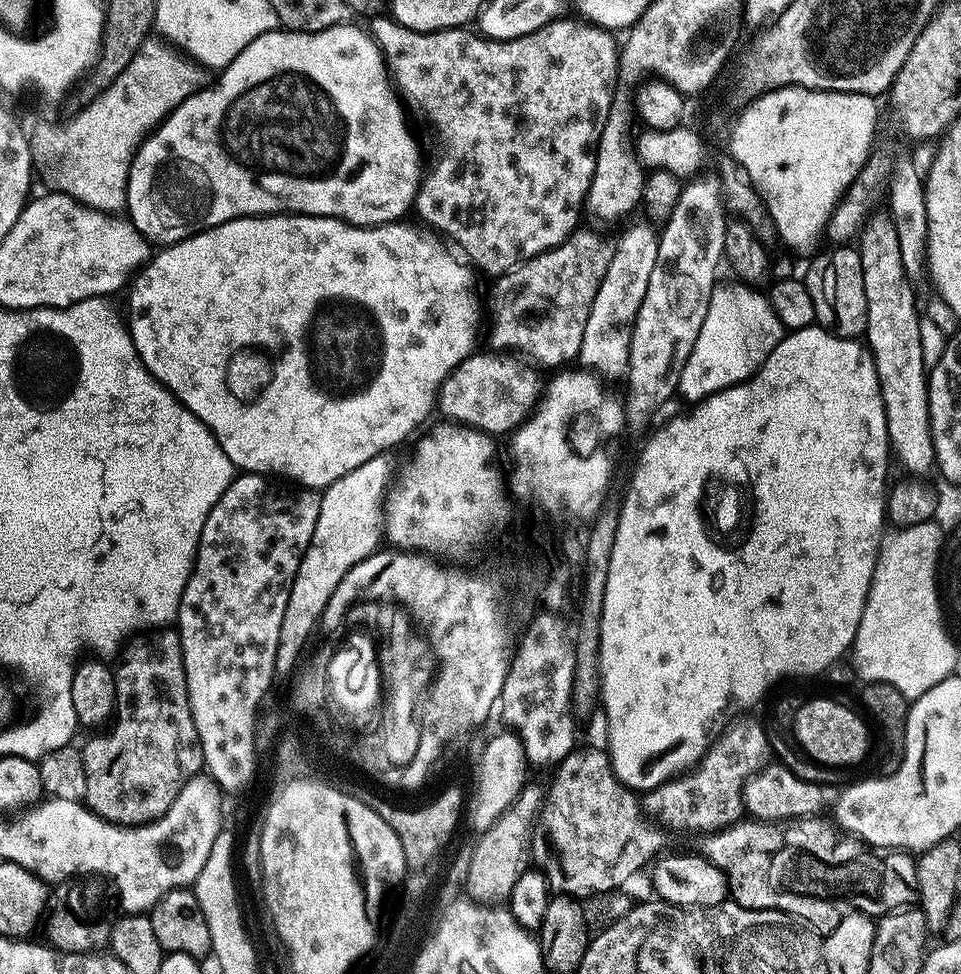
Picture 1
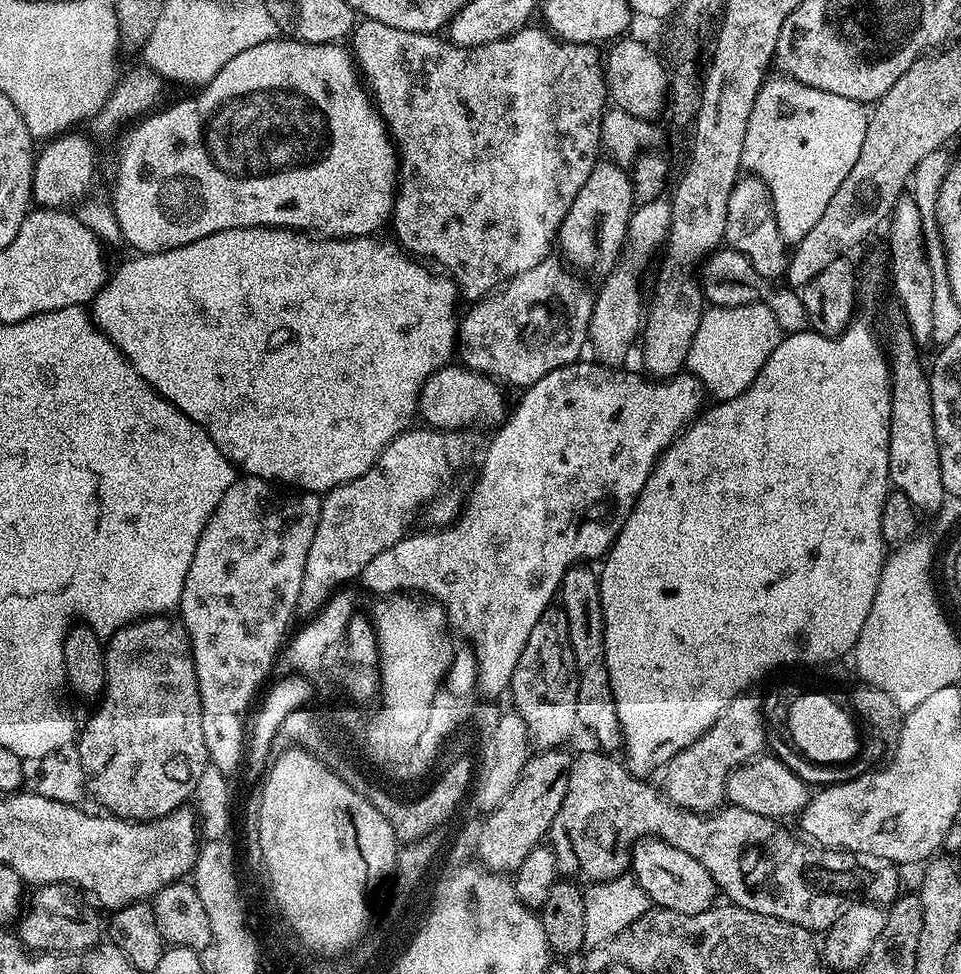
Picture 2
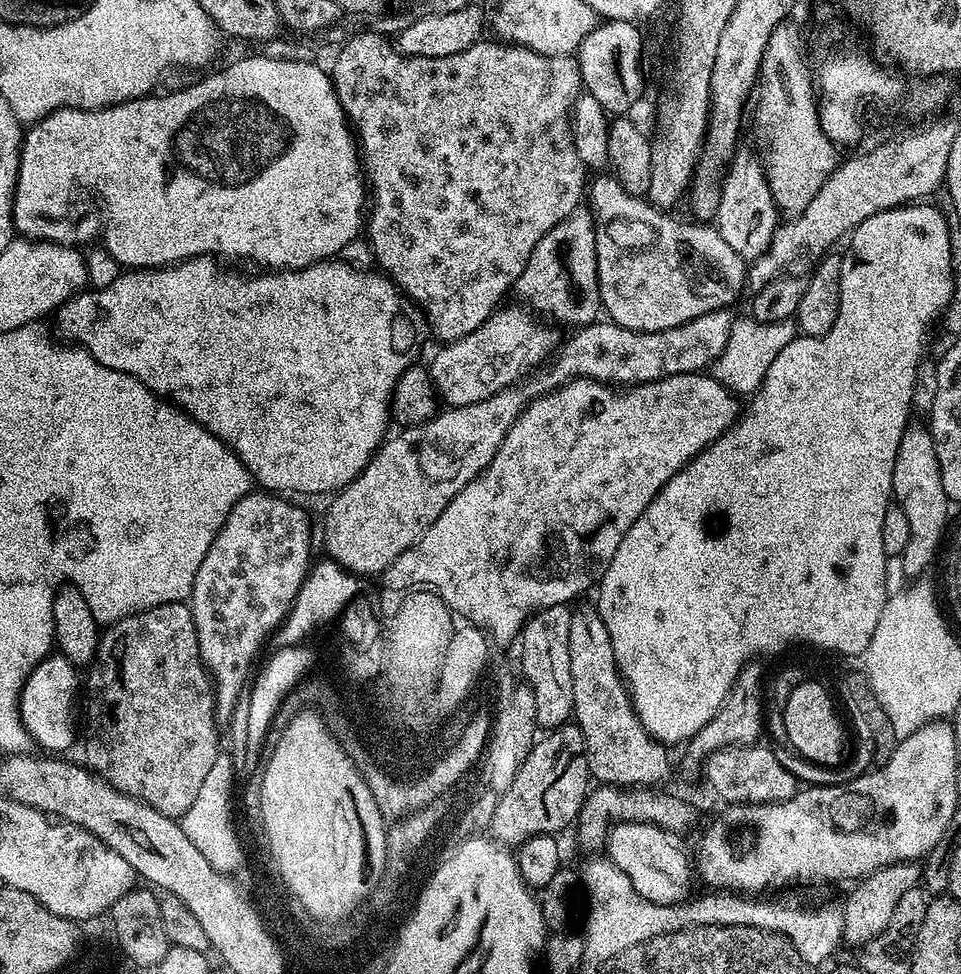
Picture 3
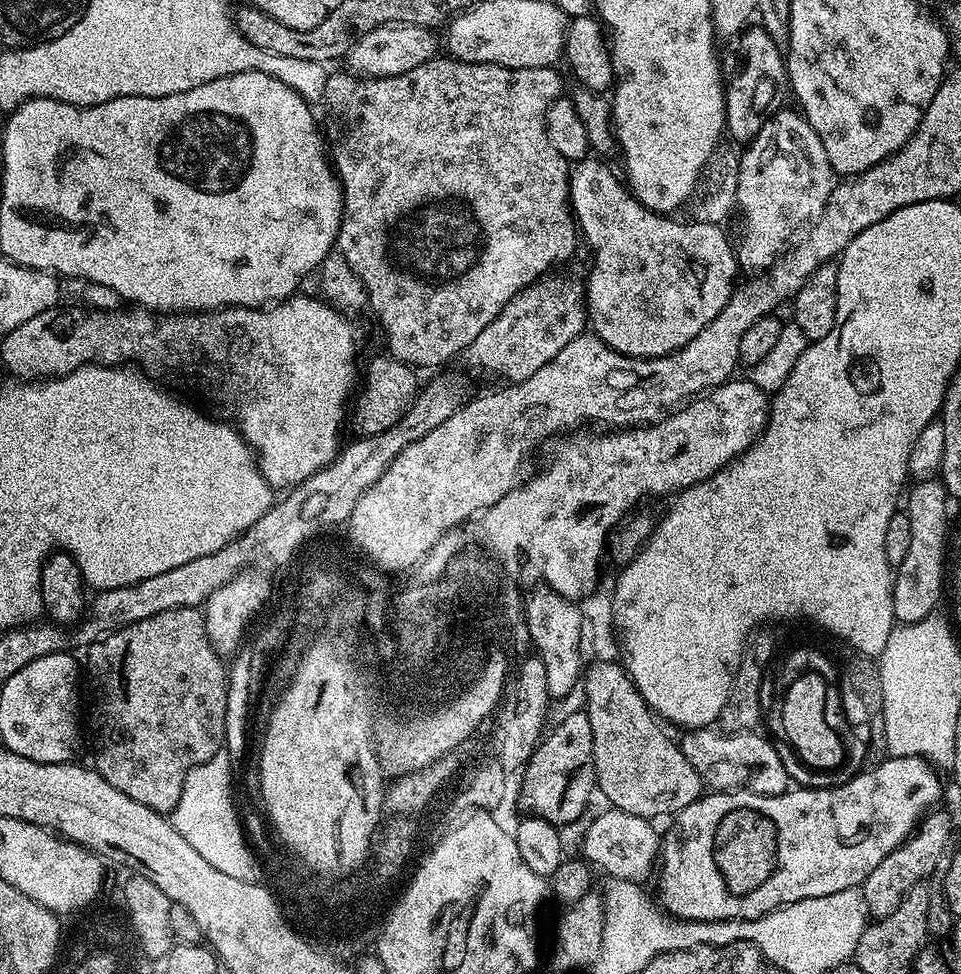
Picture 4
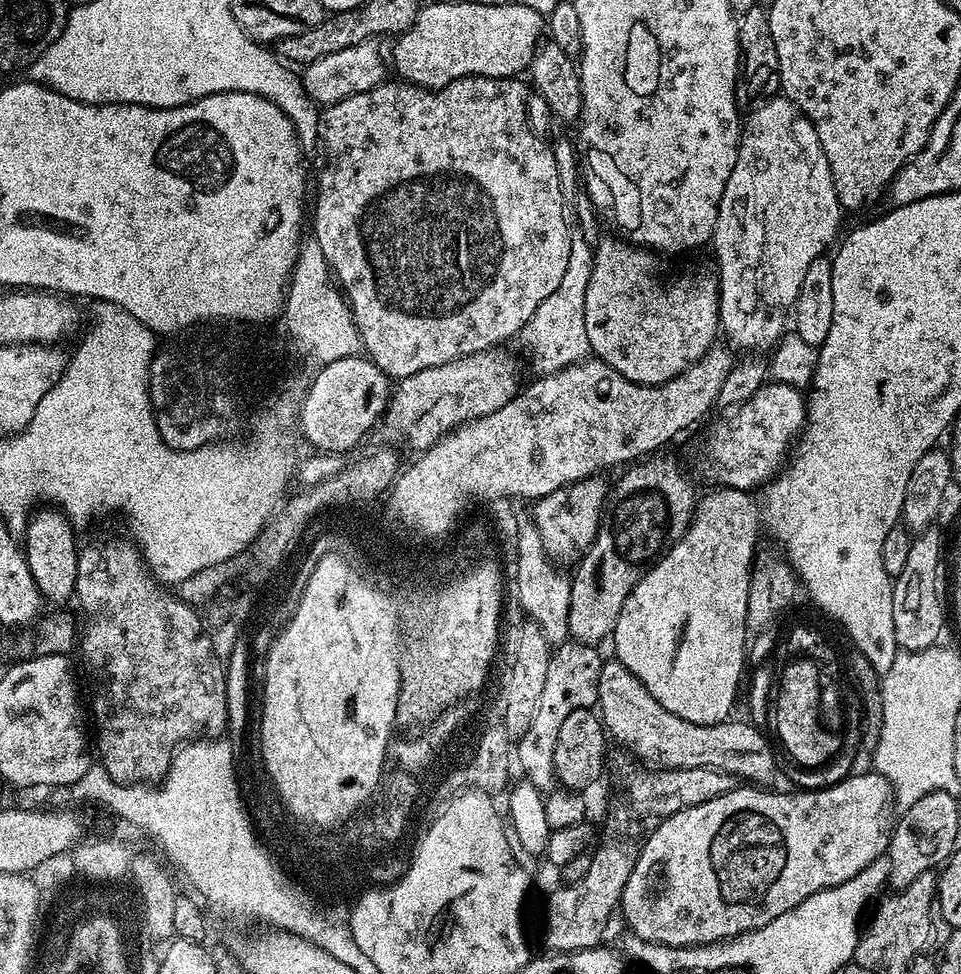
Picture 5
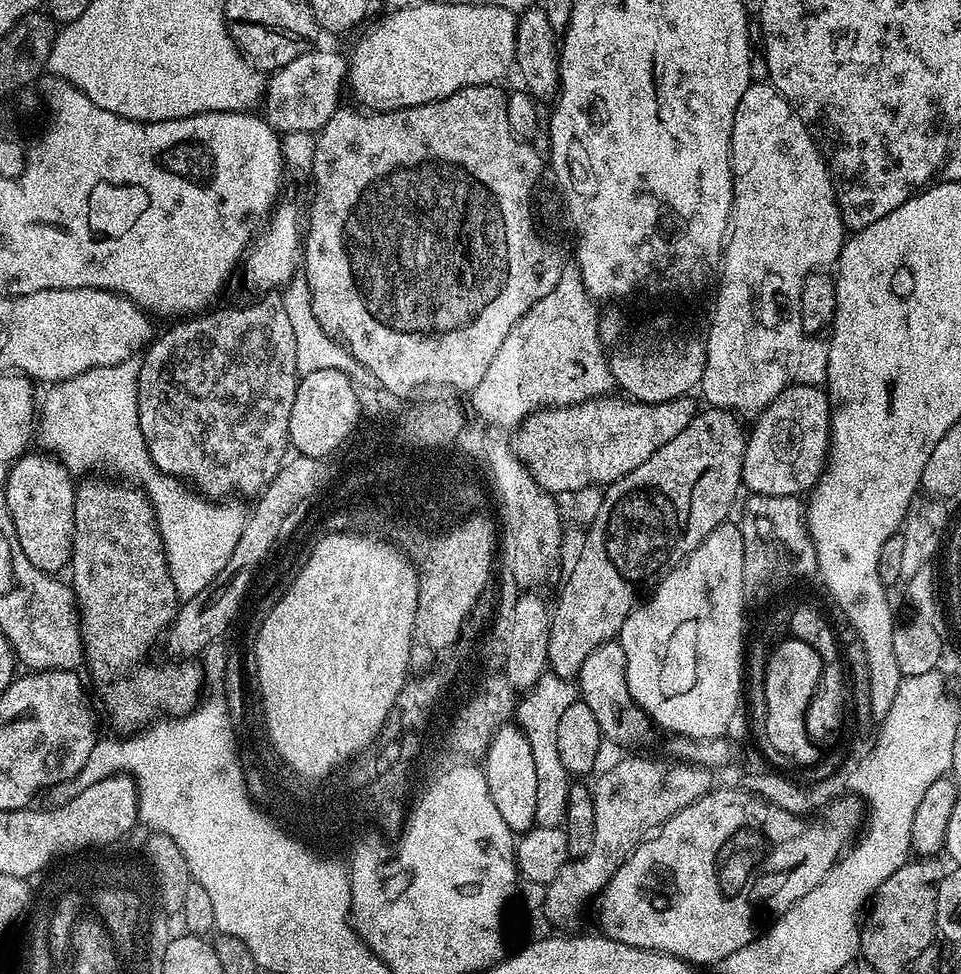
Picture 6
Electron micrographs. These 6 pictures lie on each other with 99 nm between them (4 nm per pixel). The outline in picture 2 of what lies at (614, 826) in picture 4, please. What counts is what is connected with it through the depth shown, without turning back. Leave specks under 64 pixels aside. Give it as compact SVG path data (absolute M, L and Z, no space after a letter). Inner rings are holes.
M641 840L632 850L630 872L656 908L674 910L678 914L702 914L717 903L718 889L710 870L706 870L698 858L690 858L686 850L674 850L665 840Z

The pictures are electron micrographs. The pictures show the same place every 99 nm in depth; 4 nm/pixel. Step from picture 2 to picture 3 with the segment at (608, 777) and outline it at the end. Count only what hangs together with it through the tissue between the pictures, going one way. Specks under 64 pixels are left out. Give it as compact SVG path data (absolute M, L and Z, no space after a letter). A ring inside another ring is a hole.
M600 784L589 791L584 805L574 825L576 840L588 851L596 854L608 843L608 834L614 824L622 824L633 820L639 824L659 824L669 834L688 832L696 824L696 812L684 800L671 796L664 790L652 788L618 788L610 784Z

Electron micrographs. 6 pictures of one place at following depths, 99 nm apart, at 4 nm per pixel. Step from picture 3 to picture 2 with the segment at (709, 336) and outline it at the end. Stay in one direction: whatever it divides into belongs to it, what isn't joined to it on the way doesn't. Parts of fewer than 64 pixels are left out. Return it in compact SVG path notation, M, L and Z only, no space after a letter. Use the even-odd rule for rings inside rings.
M419 427L393 438L366 474L348 484L339 484L323 497L318 530L314 530L314 542L310 542L310 554L306 554L302 590L296 603L301 617L315 616L334 592L349 583L348 576L359 577L366 562L404 539L412 511L419 504L427 506L437 499L442 492L440 487L463 466L468 456L468 440L464 437L467 435L456 430Z

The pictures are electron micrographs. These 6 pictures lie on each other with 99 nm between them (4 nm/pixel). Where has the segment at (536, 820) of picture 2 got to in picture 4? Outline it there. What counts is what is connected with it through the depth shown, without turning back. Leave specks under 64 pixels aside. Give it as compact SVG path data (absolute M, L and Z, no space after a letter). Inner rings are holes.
M581 710L551 725L528 763L522 769L520 804L528 816L537 816L554 825L569 824L589 810L588 799L596 788L592 761L594 733L590 731L587 711Z

